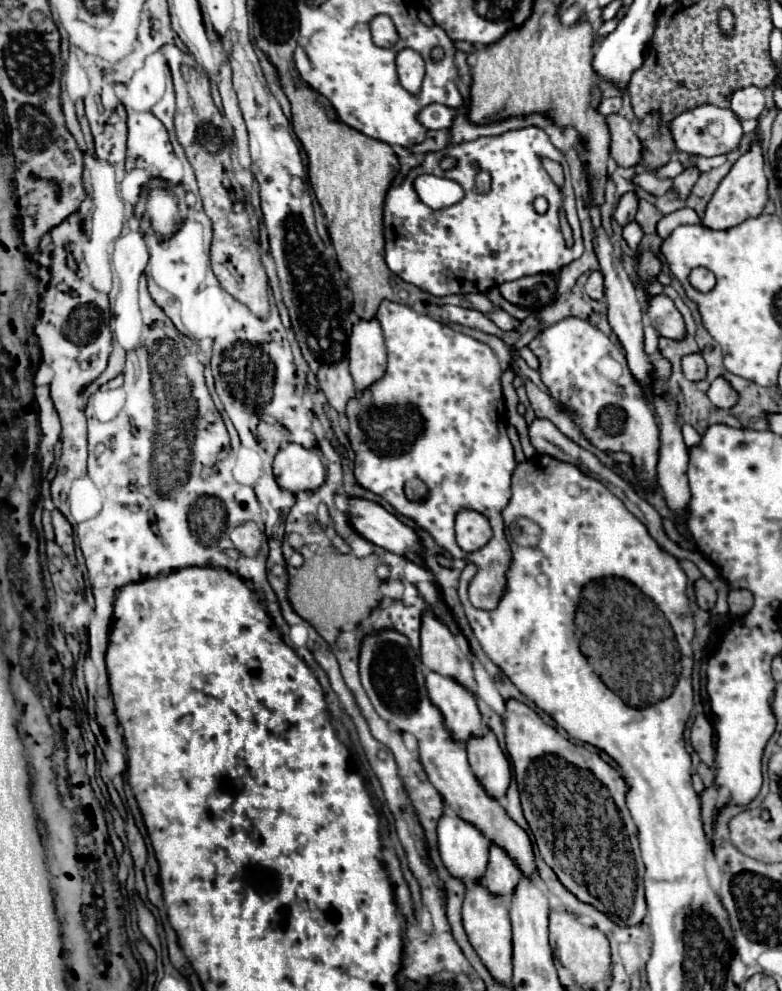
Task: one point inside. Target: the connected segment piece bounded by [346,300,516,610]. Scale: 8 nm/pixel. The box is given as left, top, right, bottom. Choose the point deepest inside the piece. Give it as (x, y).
(440, 410)

